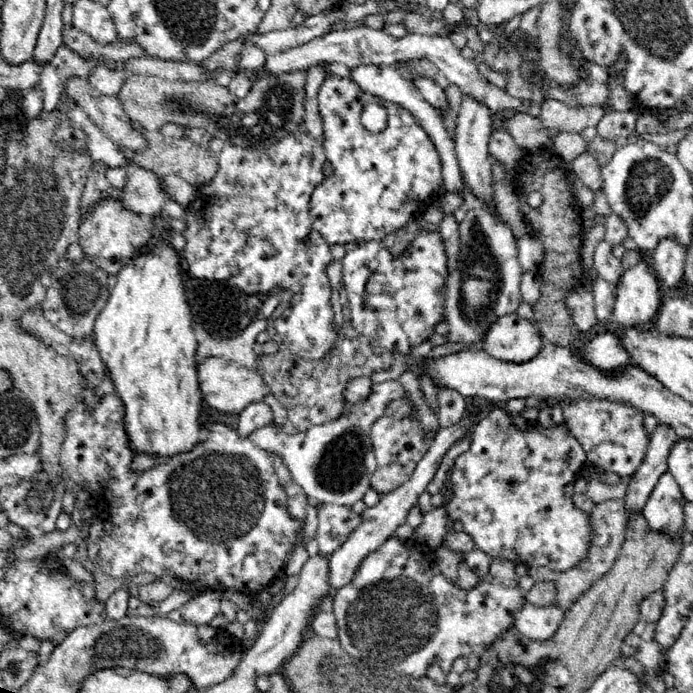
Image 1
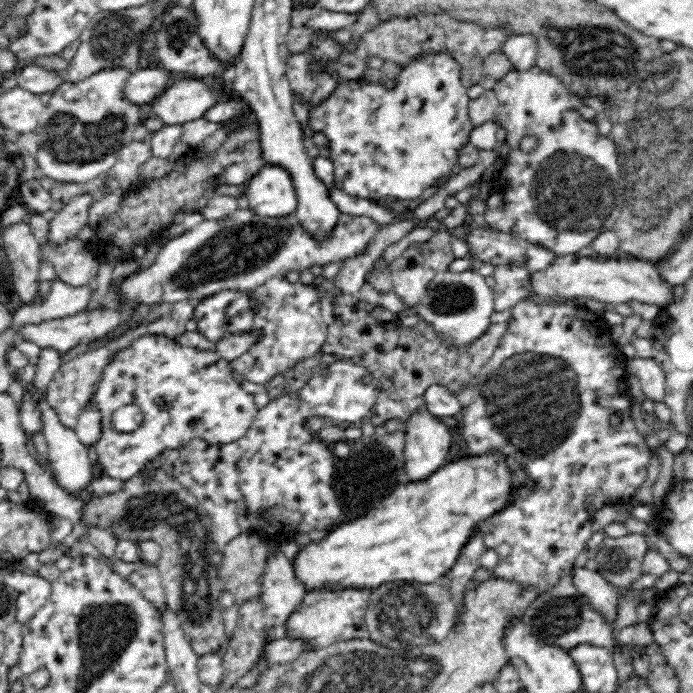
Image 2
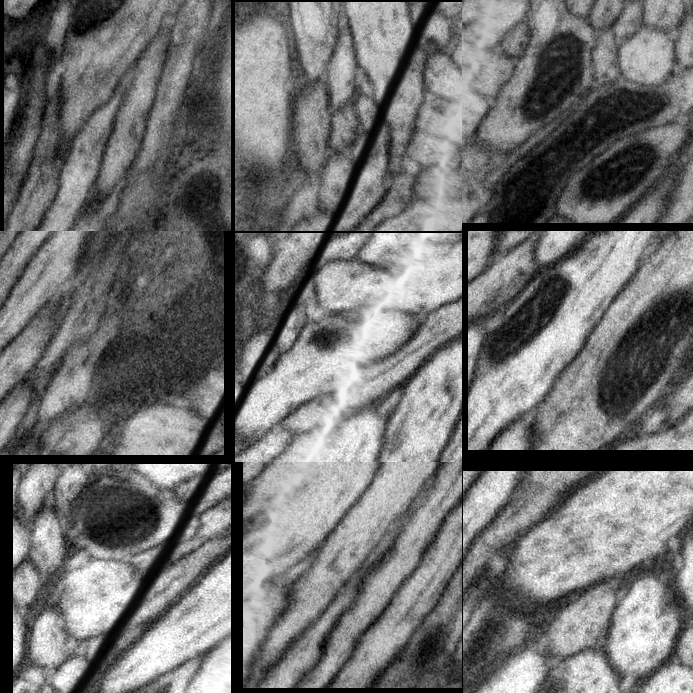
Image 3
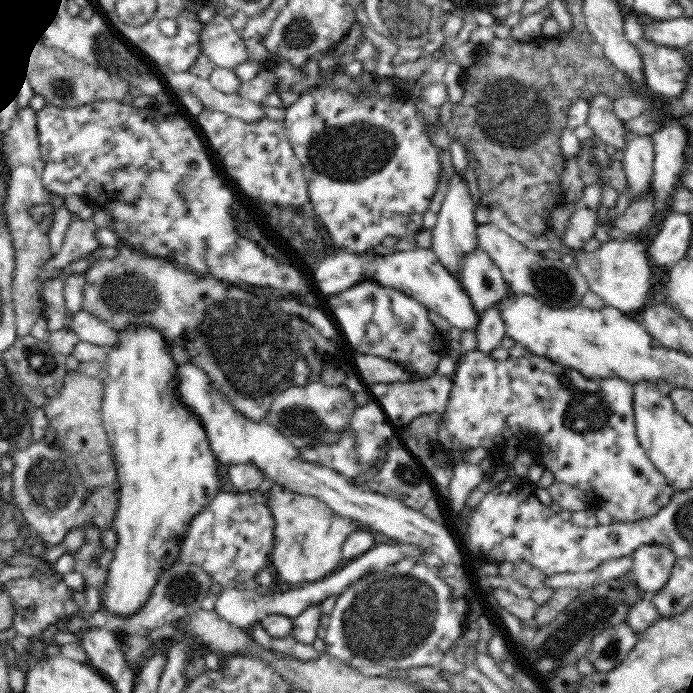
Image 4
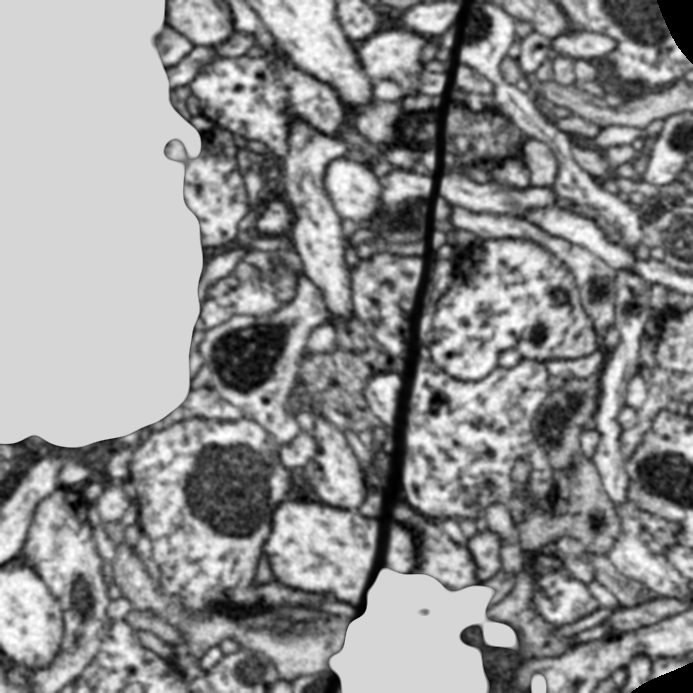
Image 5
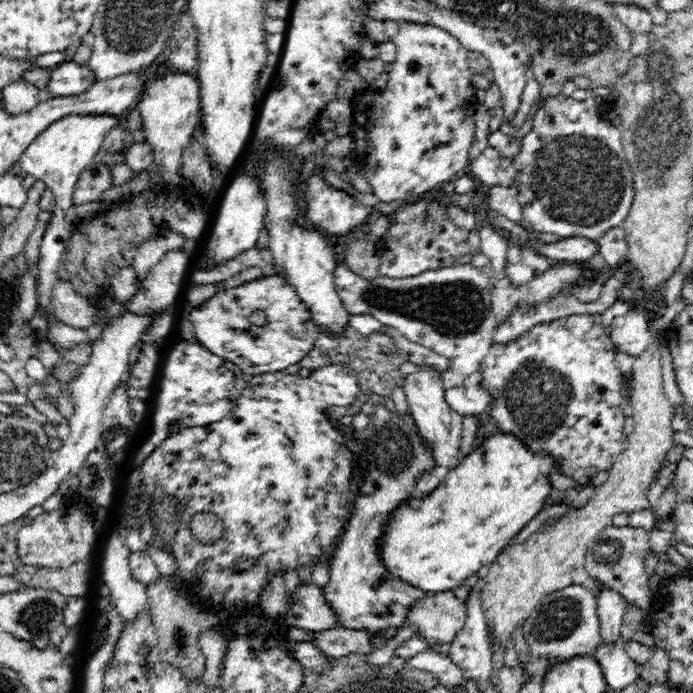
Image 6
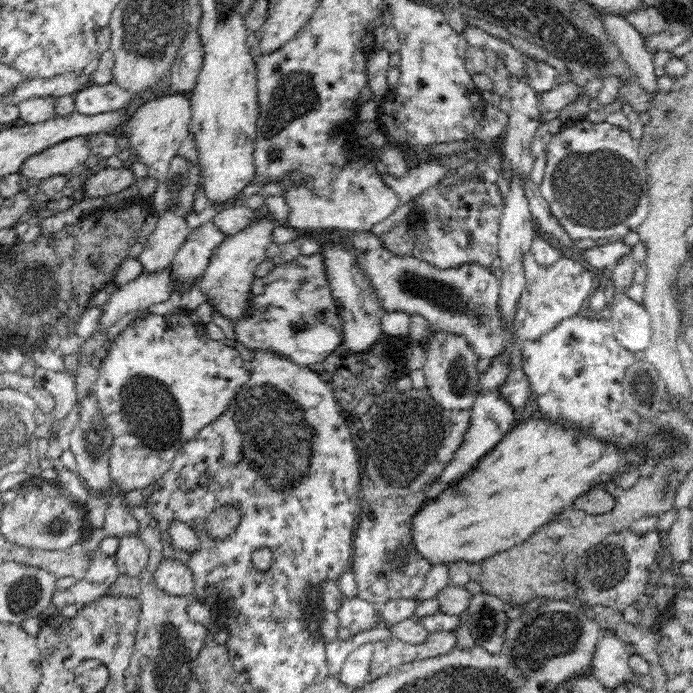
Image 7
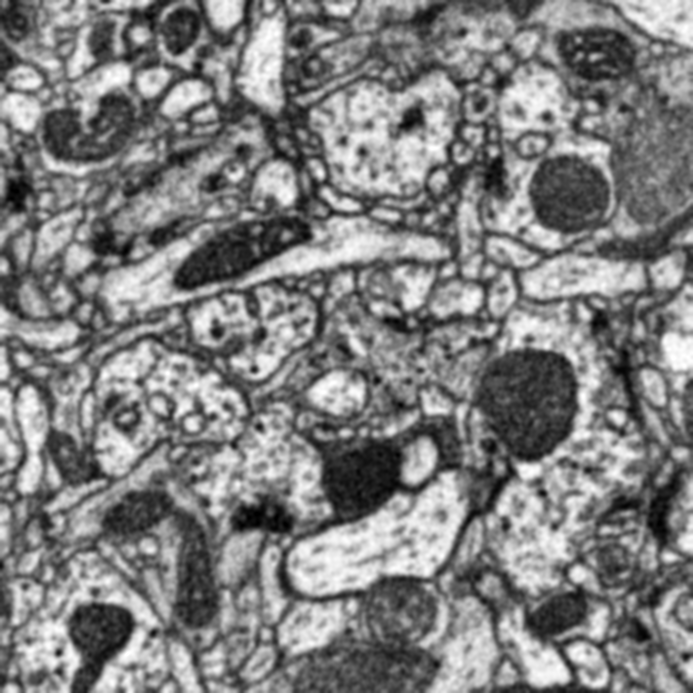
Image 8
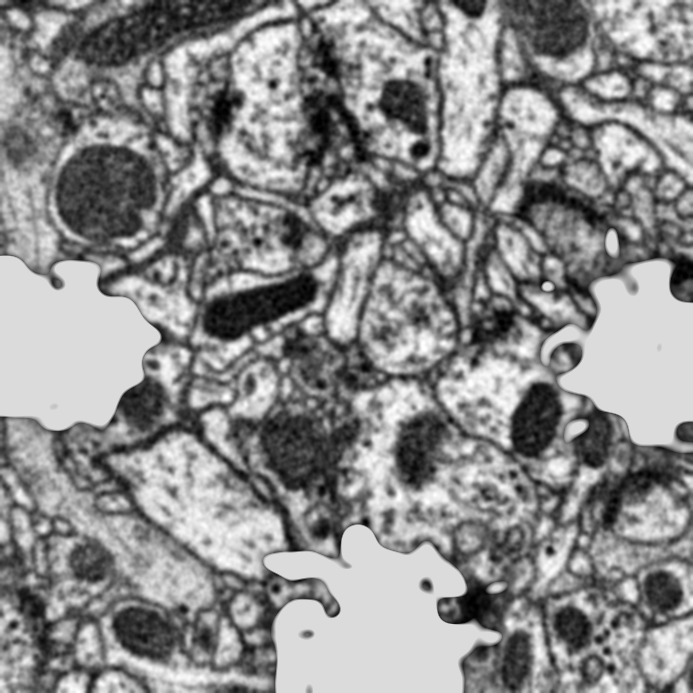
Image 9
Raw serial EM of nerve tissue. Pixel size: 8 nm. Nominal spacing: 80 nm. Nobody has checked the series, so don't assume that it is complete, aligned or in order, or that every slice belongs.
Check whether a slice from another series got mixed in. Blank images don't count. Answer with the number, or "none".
3

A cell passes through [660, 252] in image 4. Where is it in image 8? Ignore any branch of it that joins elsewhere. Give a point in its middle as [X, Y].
[21, 77]

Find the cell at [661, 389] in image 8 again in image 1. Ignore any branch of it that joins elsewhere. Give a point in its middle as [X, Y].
[199, 610]

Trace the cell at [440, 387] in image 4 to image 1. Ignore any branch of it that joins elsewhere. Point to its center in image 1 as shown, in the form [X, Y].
[333, 462]

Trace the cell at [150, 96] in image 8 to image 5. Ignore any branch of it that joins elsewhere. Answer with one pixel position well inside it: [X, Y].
[431, 19]

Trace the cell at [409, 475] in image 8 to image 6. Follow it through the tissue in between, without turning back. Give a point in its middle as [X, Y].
[440, 428]

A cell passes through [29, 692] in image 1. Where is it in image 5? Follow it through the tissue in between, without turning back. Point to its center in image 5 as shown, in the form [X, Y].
[59, 543]

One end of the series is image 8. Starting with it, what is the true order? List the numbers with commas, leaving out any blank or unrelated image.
8, 2, 1, 5, 6, 9, 7, 4

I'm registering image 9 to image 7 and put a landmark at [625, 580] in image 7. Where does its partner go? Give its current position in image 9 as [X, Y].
[74, 576]

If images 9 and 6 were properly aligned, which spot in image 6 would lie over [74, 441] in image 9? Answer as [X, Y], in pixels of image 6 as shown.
[610, 432]

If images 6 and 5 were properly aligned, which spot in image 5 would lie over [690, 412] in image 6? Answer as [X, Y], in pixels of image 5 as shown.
[91, 593]

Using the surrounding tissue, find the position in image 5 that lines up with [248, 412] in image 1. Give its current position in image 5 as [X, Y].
[315, 455]

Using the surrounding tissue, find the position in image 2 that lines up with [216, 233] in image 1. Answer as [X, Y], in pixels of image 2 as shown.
[298, 512]

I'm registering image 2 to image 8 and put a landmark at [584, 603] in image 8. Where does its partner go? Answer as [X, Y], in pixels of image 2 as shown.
[584, 603]

